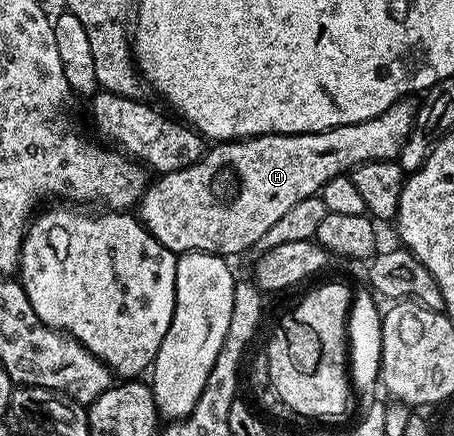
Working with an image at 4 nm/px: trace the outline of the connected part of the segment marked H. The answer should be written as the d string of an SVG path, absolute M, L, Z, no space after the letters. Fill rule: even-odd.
M404 98L398 100L393 106L389 106L389 110L385 110L377 118L369 118L365 122L357 122L356 124L337 126L324 132L302 132L299 136L294 136L293 134L248 136L245 140L225 140L216 143L214 146L208 147L207 155L202 156L197 162L193 162L193 166L189 166L185 170L162 173L157 179L148 183L147 190L143 194L143 199L137 205L138 219L143 221L143 225L153 234L153 238L157 238L157 242L161 242L161 246L165 246L170 252L176 254L185 252L208 252L214 256L232 258L231 256L245 251L246 248L254 249L258 245L259 239L265 234L265 230L269 230L269 226L273 226L273 222L279 221L286 212L293 210L293 206L297 206L297 202L301 202L310 196L320 195L325 186L325 182L350 173L351 169L356 168L358 164L363 164L366 160L398 161L400 150L405 146L405 142L410 138L411 133L416 131L417 121L419 119L419 105L420 101L418 99Z

